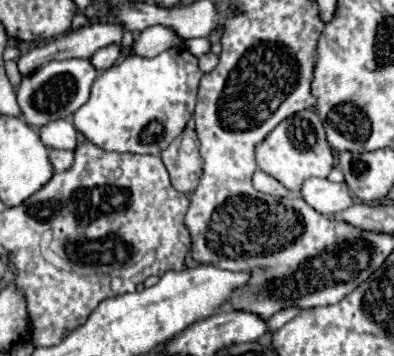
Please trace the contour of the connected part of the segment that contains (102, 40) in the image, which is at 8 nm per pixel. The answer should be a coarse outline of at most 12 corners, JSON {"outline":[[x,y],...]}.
{"outline":[[89,24],[19,58],[31,74],[51,60],[91,58],[121,44],[119,24]]}

